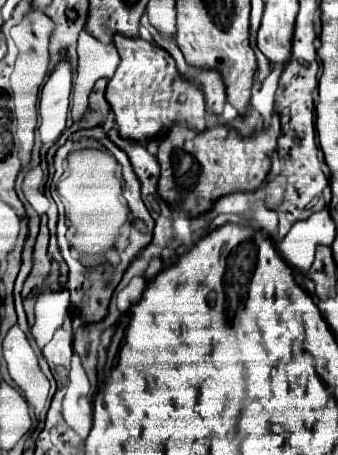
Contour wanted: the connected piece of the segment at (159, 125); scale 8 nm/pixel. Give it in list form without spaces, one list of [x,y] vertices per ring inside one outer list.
[[[115,36],[115,48],[119,50],[121,64],[109,80],[105,98],[115,114],[121,138],[147,144],[153,138],[163,138],[175,124],[189,124],[195,132],[205,132],[203,92],[179,76],[175,60],[163,48],[143,38],[125,36]]]

